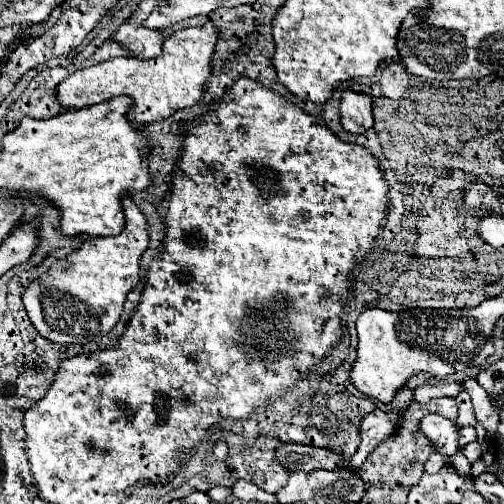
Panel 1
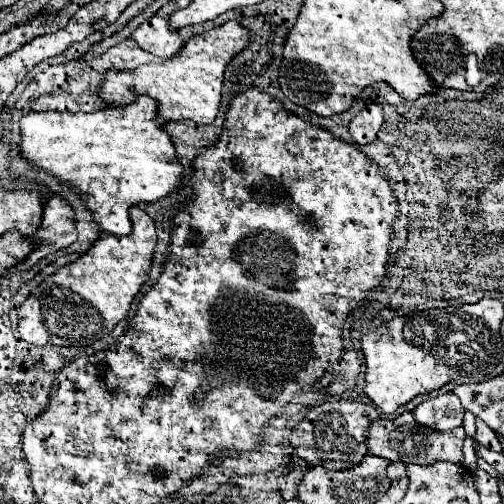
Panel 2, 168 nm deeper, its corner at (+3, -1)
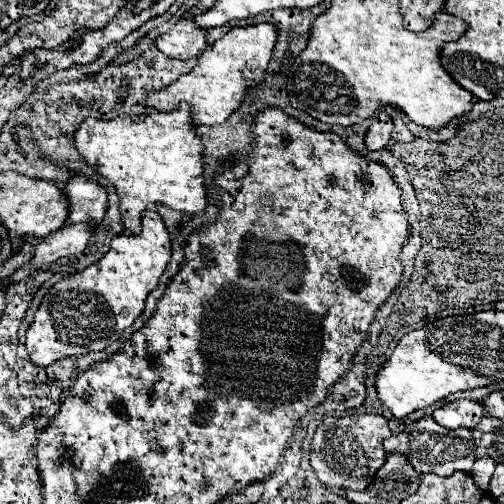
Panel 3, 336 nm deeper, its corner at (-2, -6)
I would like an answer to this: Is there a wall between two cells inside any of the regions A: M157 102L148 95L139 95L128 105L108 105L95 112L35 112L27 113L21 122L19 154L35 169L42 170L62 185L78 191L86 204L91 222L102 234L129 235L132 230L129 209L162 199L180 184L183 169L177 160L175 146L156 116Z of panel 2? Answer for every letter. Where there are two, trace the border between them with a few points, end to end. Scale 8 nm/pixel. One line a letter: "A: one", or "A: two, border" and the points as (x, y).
A: one

